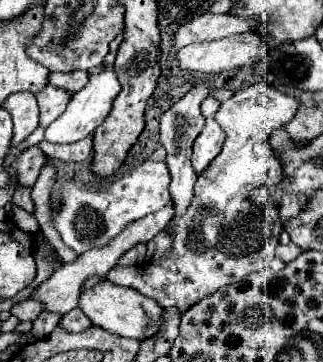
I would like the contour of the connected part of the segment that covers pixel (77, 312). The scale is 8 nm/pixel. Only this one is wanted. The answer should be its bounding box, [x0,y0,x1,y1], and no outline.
[58,308,92,332]

